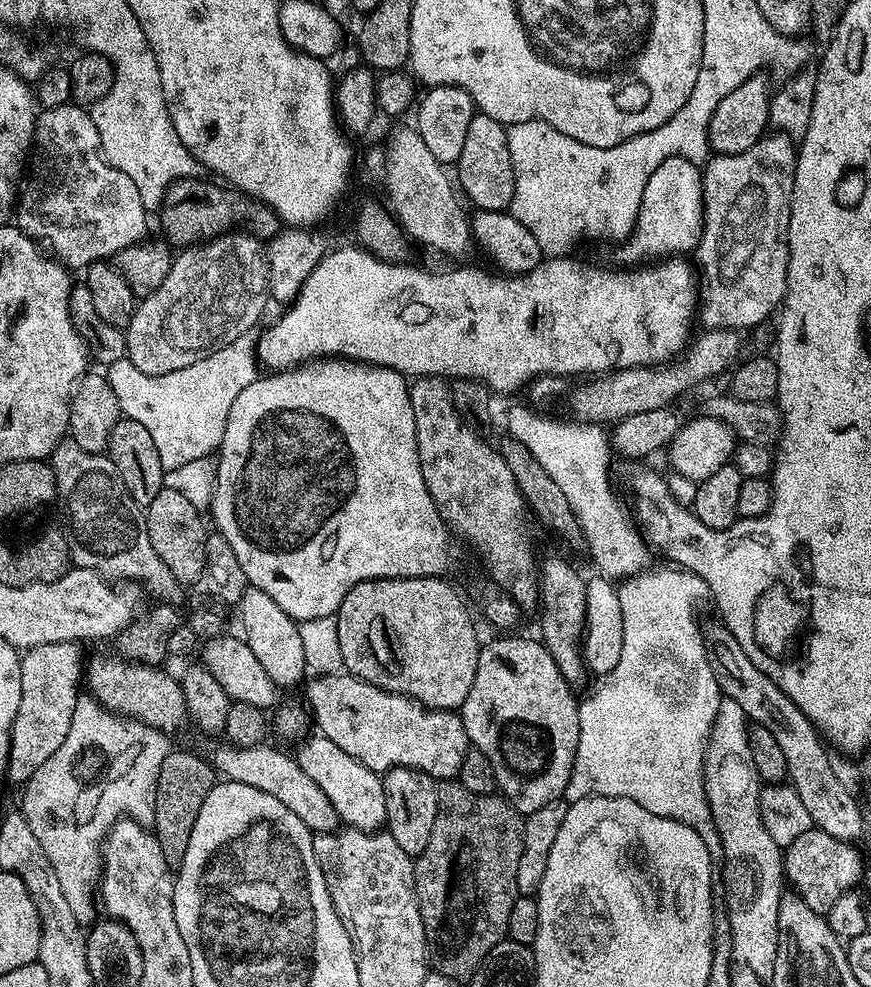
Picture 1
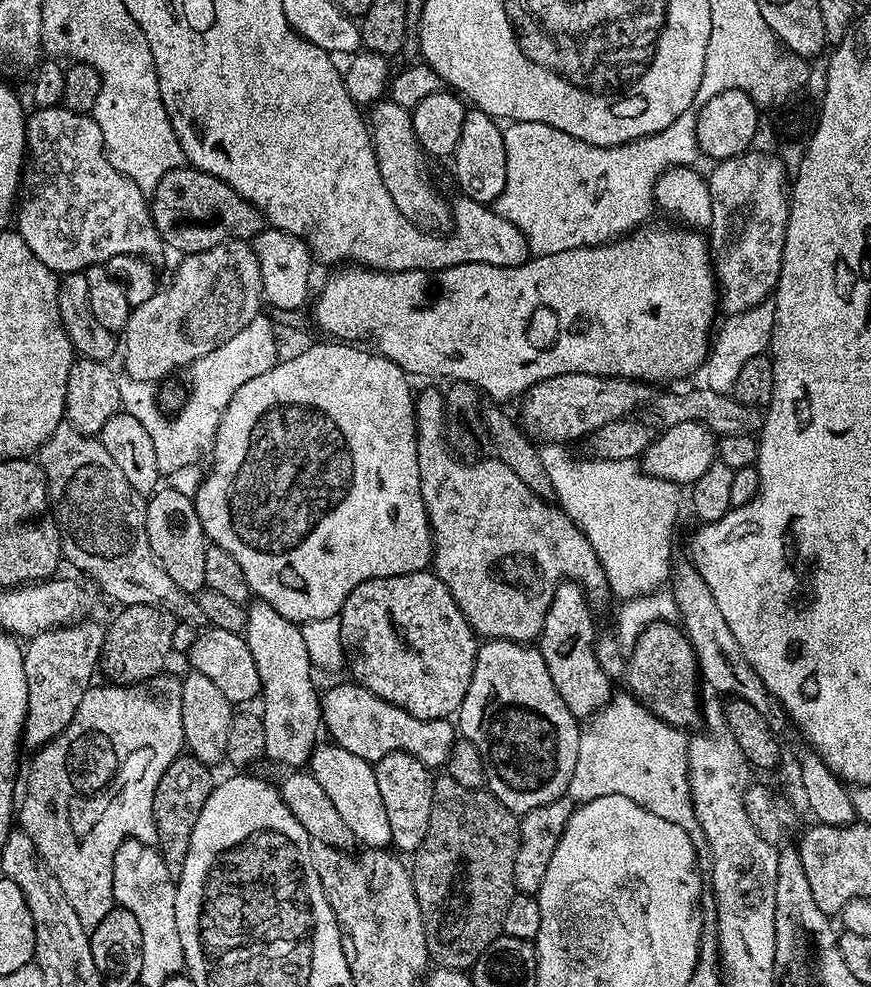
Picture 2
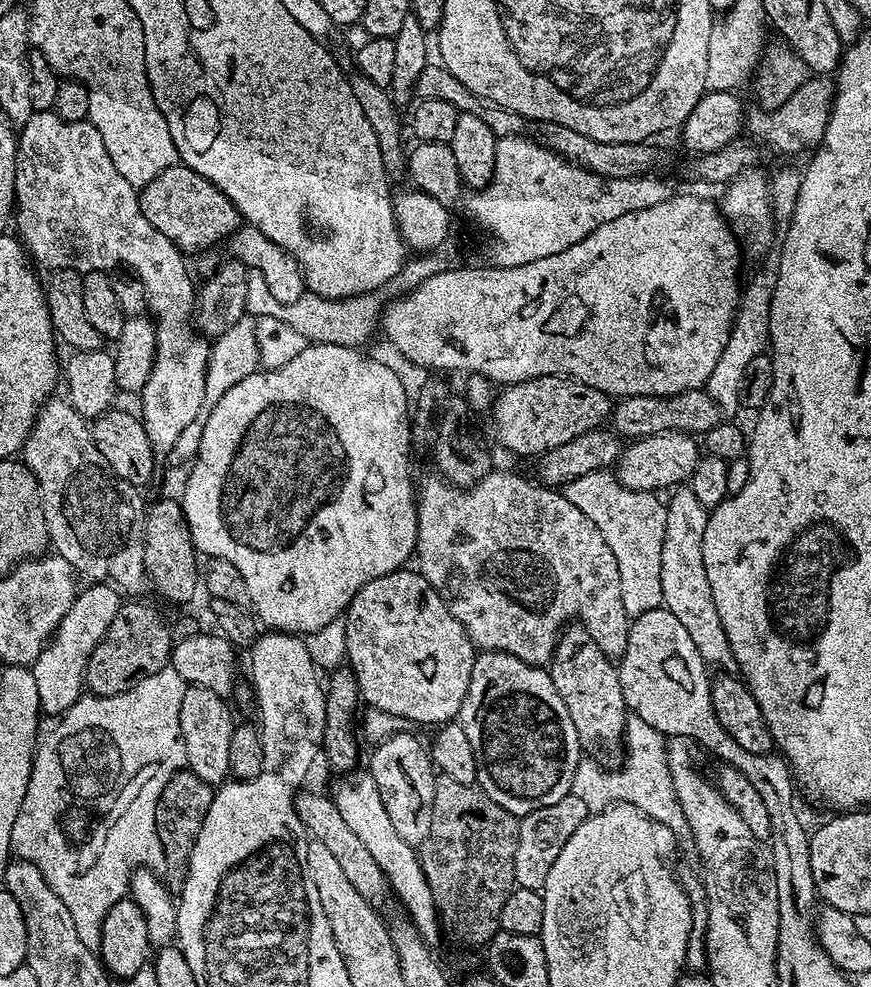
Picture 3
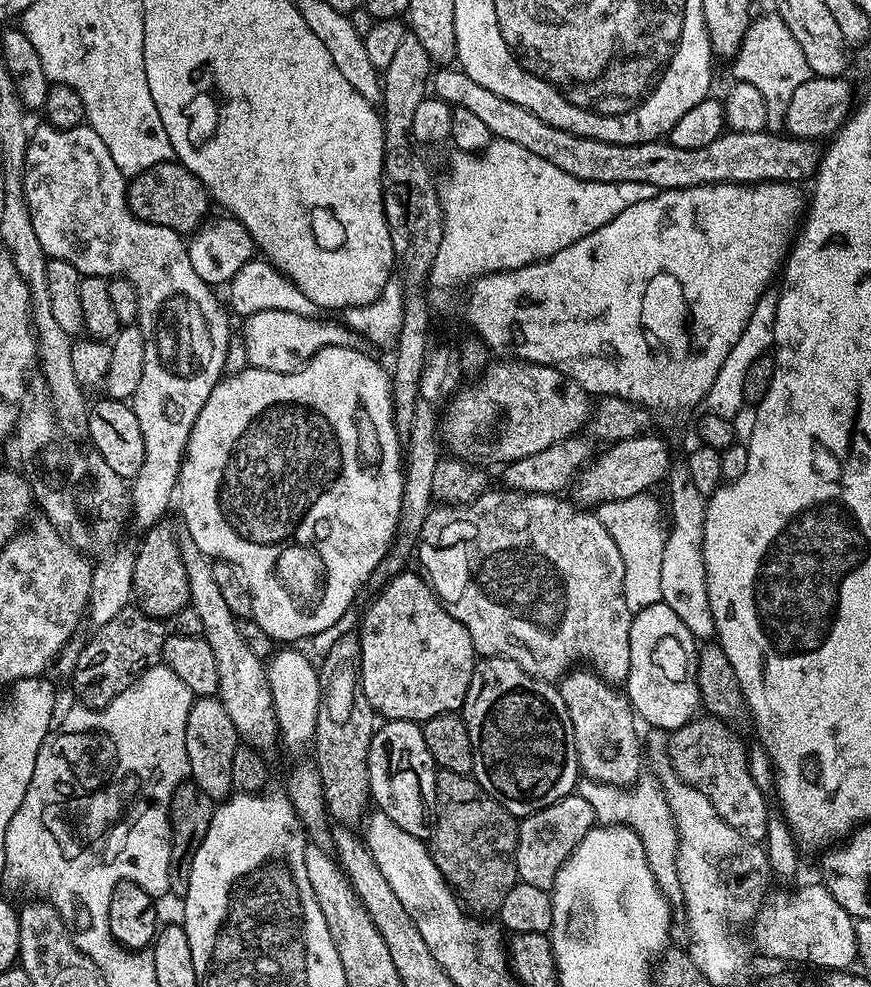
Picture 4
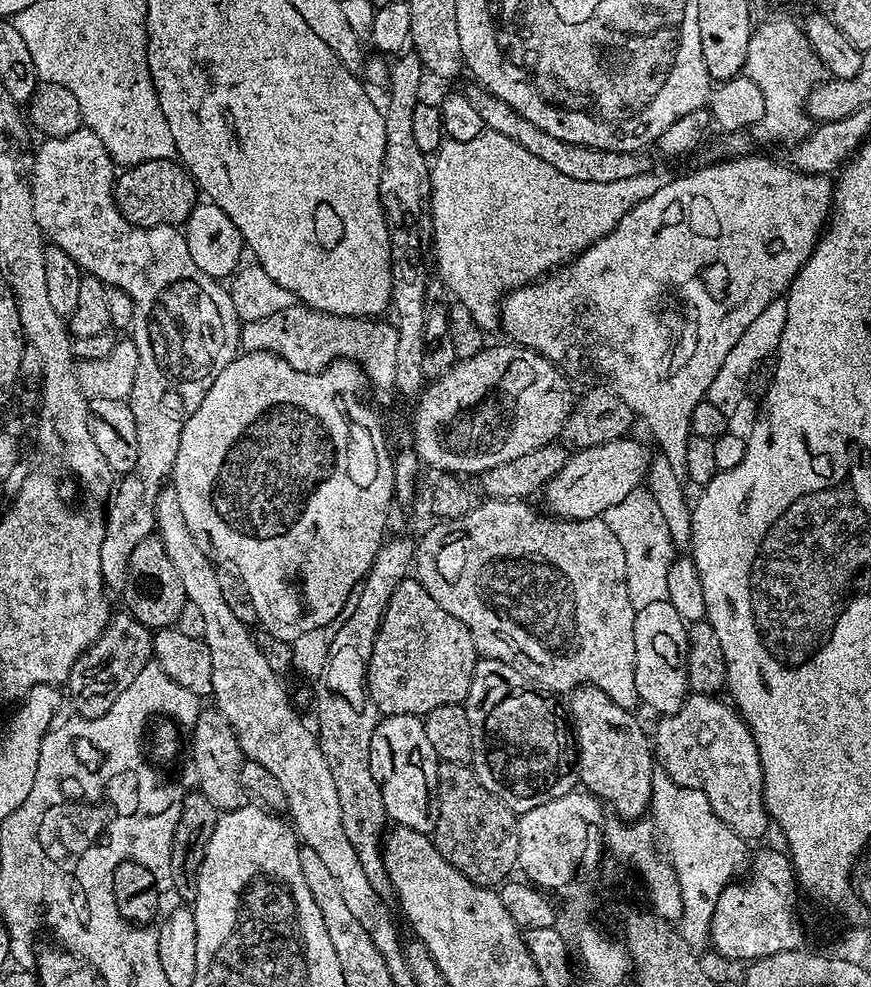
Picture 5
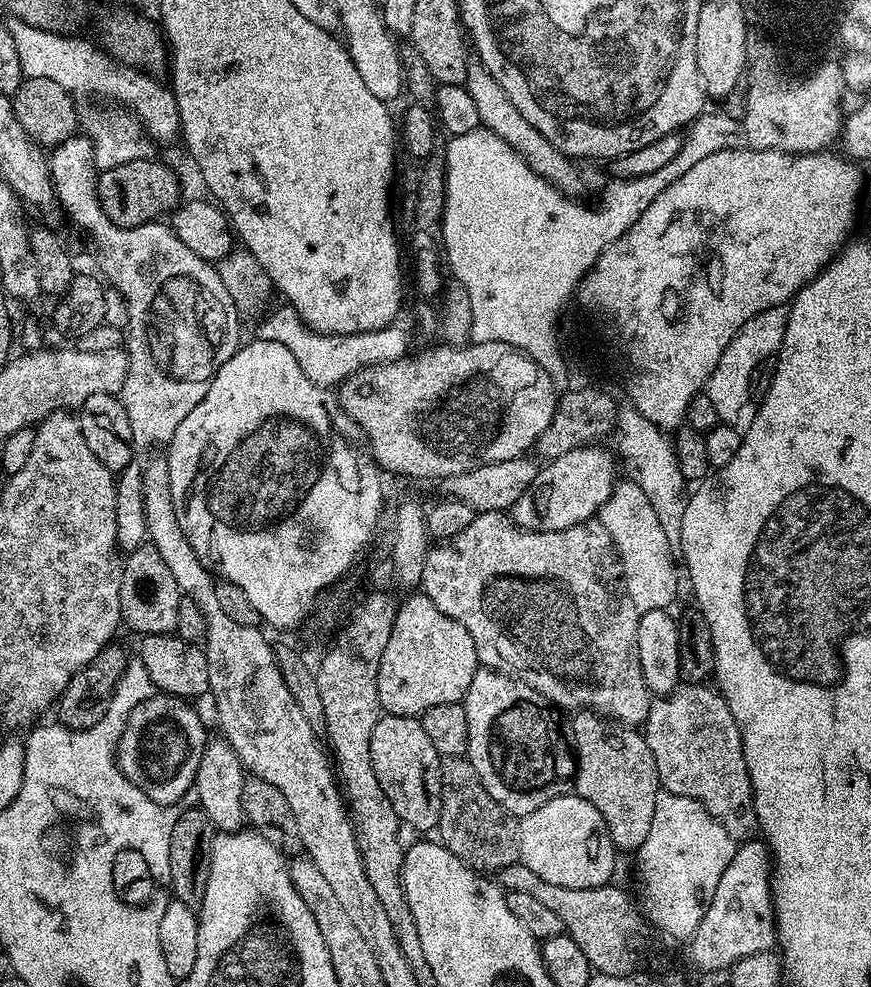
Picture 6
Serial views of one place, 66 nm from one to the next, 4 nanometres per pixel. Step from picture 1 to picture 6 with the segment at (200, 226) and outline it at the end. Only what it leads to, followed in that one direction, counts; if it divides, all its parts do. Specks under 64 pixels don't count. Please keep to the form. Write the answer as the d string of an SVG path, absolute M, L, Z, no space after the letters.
M157 158L122 162L113 168L103 169L96 177L96 193L106 218L123 228L137 228L151 224L176 211L181 203L181 177L171 163L163 164Z

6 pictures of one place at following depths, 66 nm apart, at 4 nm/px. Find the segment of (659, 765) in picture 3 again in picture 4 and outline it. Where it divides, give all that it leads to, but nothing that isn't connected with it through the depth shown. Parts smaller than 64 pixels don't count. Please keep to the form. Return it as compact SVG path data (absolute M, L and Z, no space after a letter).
M641 775L631 786L614 784L597 784L595 780L581 779L578 784L578 795L586 798L590 806L594 806L597 817L605 825L621 823L633 828L644 847L646 862L656 879L665 889L675 889L680 883L676 873L676 850L680 843L676 833L676 823L670 814L670 806L666 802L664 792L651 775Z

